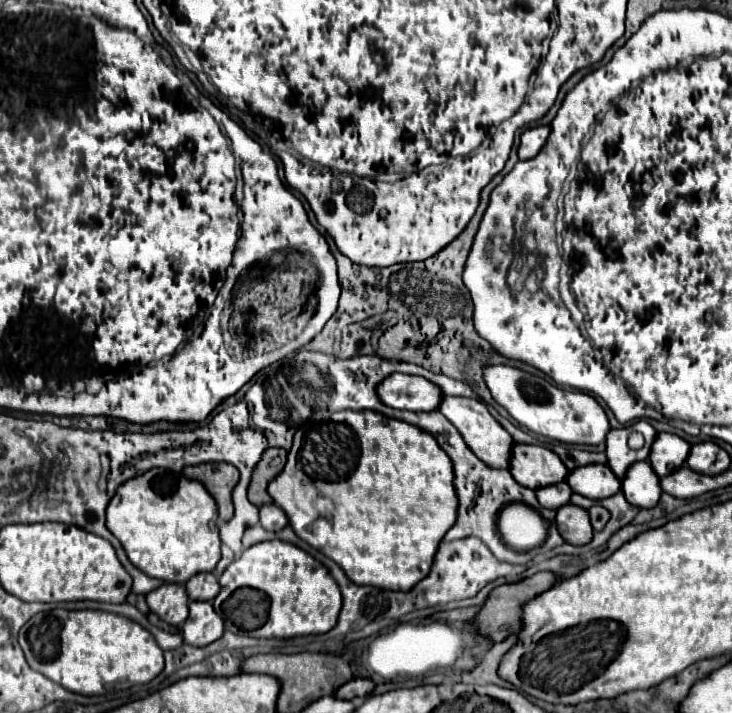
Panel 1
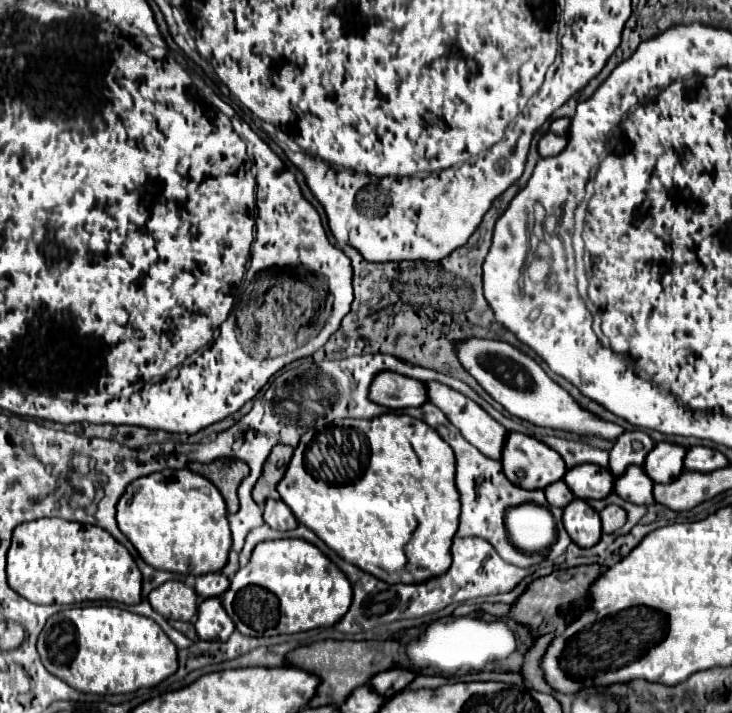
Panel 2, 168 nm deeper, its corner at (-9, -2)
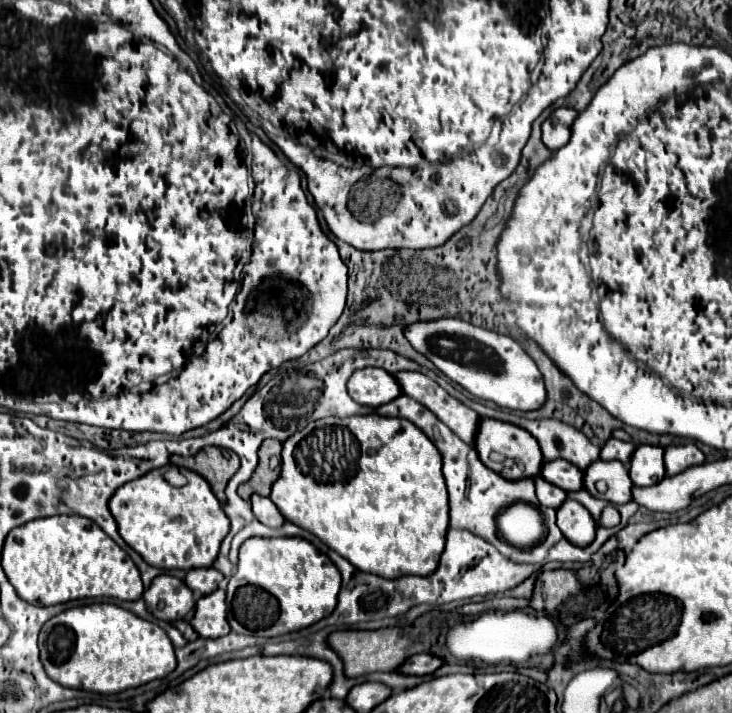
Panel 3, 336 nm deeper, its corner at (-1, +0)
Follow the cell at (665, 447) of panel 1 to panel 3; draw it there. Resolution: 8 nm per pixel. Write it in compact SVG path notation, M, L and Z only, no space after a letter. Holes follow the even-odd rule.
M641 444L633 452L629 476L635 486L653 486L663 480L665 466L663 466L663 448Z

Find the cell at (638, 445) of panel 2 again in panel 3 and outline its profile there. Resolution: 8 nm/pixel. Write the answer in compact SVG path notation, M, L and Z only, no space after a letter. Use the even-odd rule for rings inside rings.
M609 438L607 444L601 450L601 460L619 460L625 466L629 466L629 460L631 460L633 450L635 450L635 444L621 442L617 438Z

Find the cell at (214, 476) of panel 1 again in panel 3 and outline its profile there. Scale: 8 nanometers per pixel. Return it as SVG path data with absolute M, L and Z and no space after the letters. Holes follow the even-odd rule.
M207 446L189 458L171 456L171 464L201 474L209 482L217 500L225 504L225 486L229 478L239 470L239 456L227 448Z

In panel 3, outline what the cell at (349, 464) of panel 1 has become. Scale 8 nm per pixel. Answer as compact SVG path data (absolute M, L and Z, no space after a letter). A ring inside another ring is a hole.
M377 414L349 416L349 418L343 418L343 420L329 416L329 418L323 418L323 420L309 422L303 430L289 436L283 442L283 454L281 456L283 456L281 476L275 480L269 498L275 502L275 506L281 510L281 514L289 522L293 522L293 524L309 530L311 534L315 534L323 544L327 544L331 550L341 554L345 560L349 560L353 566L361 568L363 572L373 572L373 574L385 576L385 578L397 578L397 576L405 576L405 574L427 576L427 574L433 574L437 570L439 556L441 556L443 546L445 546L445 534L447 534L447 528L449 528L447 488L445 488L443 472L441 472L439 450L433 446L433 442L413 422L401 420L401 418L383 418L383 416L377 416Z

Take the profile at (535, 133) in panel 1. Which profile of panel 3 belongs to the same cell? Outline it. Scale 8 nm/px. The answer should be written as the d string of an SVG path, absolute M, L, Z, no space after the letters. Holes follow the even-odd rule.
M557 108L545 122L543 122L543 144L549 150L563 148L571 138L571 126L577 118L577 110L573 108Z

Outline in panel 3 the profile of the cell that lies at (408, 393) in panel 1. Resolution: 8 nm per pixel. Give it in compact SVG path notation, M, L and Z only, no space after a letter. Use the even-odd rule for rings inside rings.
M361 368L355 370L347 382L349 396L363 406L381 406L395 400L401 388L393 376L381 368Z

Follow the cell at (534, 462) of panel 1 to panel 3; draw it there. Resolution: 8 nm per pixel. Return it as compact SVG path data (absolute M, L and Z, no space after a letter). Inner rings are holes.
M481 418L479 428L477 428L475 450L479 454L479 460L487 468L491 468L495 472L501 472L509 480L519 480L521 476L533 478L533 476L539 474L539 468L543 464L543 456L541 456L537 440L527 430L523 430L523 428L519 428L511 422L503 422L503 420Z

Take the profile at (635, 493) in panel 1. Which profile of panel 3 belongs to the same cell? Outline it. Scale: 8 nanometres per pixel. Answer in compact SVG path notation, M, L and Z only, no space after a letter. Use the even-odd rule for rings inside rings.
M595 460L583 470L583 488L595 498L601 498L601 500L605 498L611 504L625 504L631 500L633 482L627 474L627 468L621 462L617 462L617 460L611 460L611 462ZM597 480L607 482L605 494L599 494L595 490Z

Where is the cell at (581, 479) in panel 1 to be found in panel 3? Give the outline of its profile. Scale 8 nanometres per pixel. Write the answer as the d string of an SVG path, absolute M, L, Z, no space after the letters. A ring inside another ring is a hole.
M551 460L541 466L541 478L563 488L565 492L581 490L581 470L567 460Z

